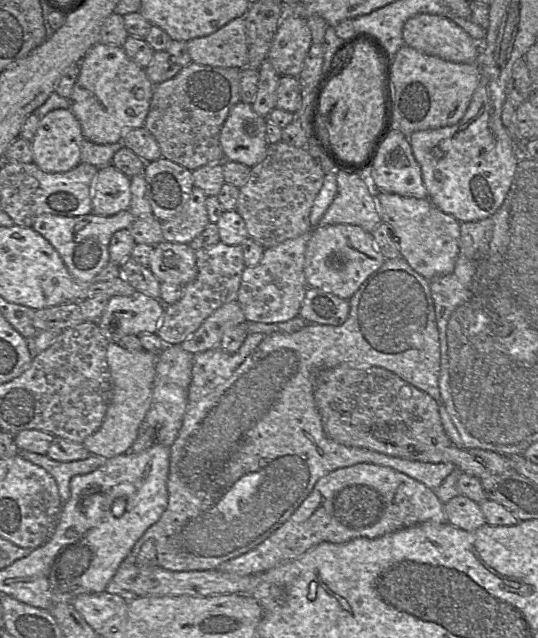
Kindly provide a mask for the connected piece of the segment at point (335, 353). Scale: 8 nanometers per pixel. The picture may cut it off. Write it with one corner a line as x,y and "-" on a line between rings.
401,257
385,260
349,299
349,304
349,316
342,325
307,323
294,333
265,335
227,381
198,402
187,404
178,436
170,446
167,508
119,565
109,588
125,586
149,567
173,572
204,571
249,552
291,517
320,478
337,469
358,463
389,467
431,490
438,488
456,469
450,462
414,461
346,446
326,435
314,397
316,375
340,365
373,366
396,374
431,396
438,406
445,433
458,448
464,448
440,394
440,340
429,281

